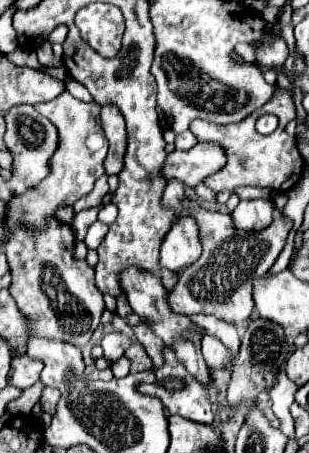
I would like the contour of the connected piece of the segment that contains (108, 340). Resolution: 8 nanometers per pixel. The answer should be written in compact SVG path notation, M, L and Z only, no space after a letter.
M116 331L104 335L104 339L102 339L104 357L110 359L110 361L120 359L120 357L126 353L126 349L128 349L130 345L132 345L132 341L130 341L124 333L116 333Z

